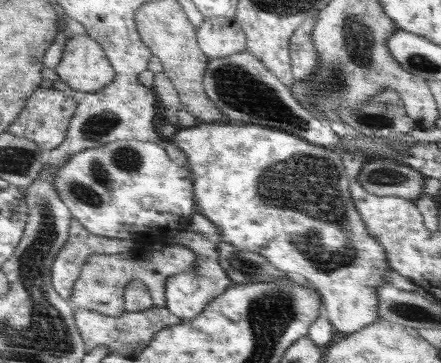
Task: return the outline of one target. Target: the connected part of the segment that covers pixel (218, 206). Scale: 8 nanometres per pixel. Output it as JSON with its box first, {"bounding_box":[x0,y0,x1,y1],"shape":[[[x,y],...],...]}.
{"bounding_box":[170,123,420,339],"shape":[[[241,123],[181,127],[172,135],[170,142],[186,151],[191,175],[195,175],[195,199],[198,200],[199,212],[219,227],[220,239],[241,251],[265,257],[280,271],[307,279],[307,283],[321,293],[322,312],[336,330],[337,339],[361,331],[379,319],[377,287],[393,285],[410,292],[420,287],[387,264],[385,248],[367,231],[351,198],[351,177],[340,151],[311,143],[281,129]]]}

